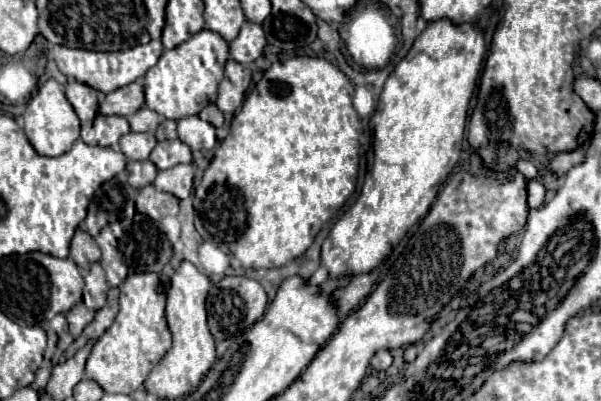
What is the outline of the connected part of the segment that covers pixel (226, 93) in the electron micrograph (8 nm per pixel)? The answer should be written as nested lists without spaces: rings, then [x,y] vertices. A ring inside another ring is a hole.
[[[228,60],[226,62],[226,72],[224,72],[224,80],[218,86],[218,98],[216,98],[216,106],[222,112],[236,112],[242,102],[244,102],[244,92],[250,86],[250,70],[244,68],[242,64]]]

